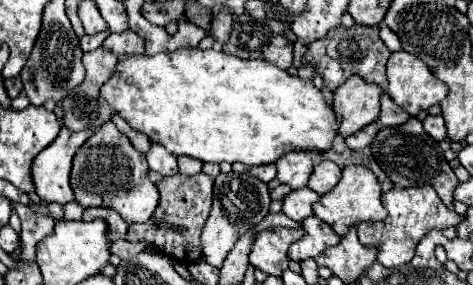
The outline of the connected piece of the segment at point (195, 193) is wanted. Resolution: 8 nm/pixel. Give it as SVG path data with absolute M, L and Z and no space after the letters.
M198 172L194 176L174 174L168 178L162 178L156 188L160 192L160 204L154 212L154 216L144 224L130 224L126 240L146 240L150 246L160 250L162 254L176 258L182 264L192 264L202 258L202 246L200 246L200 234L206 224L206 218L212 208L212 178Z

